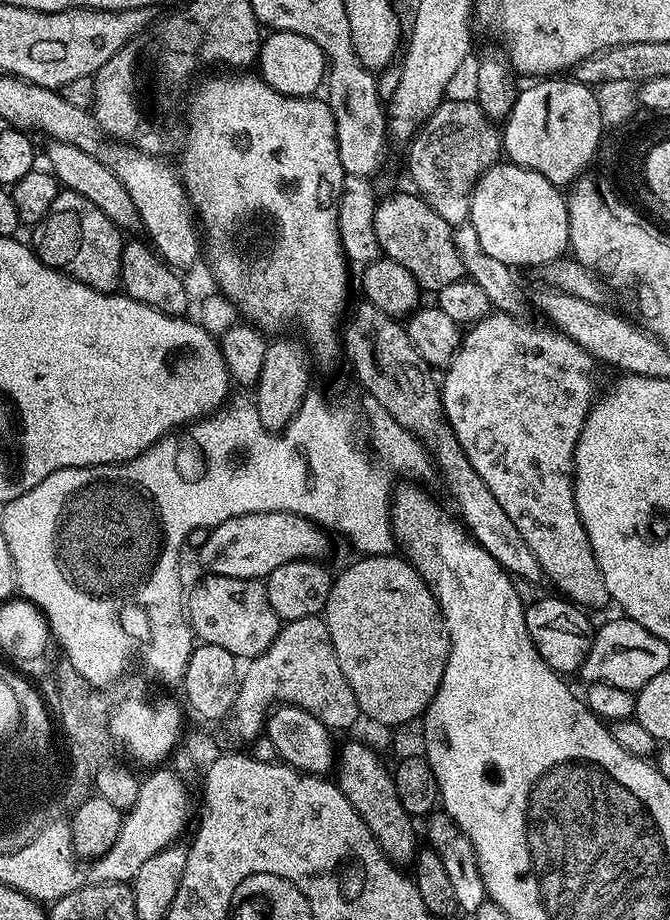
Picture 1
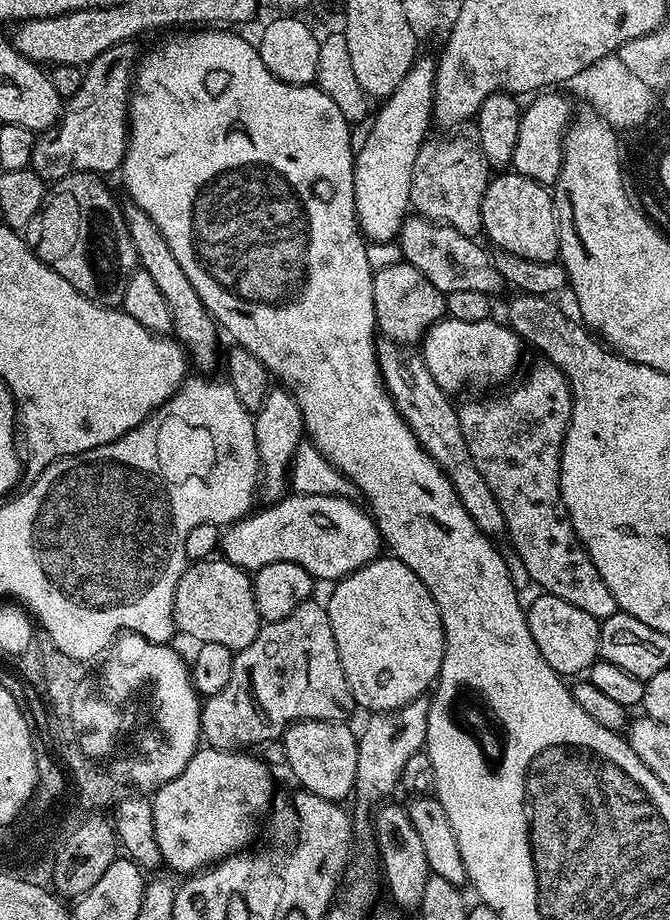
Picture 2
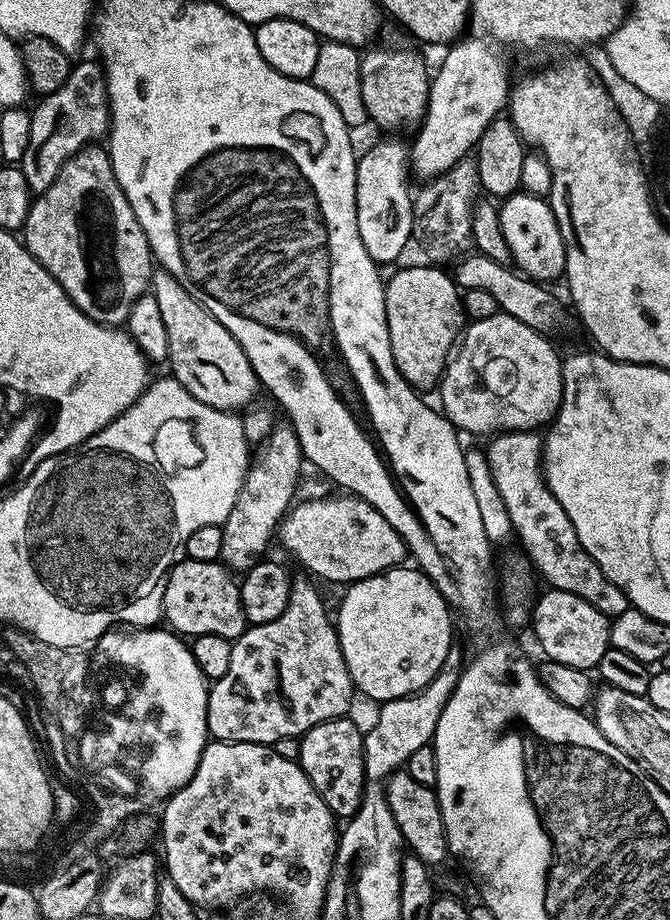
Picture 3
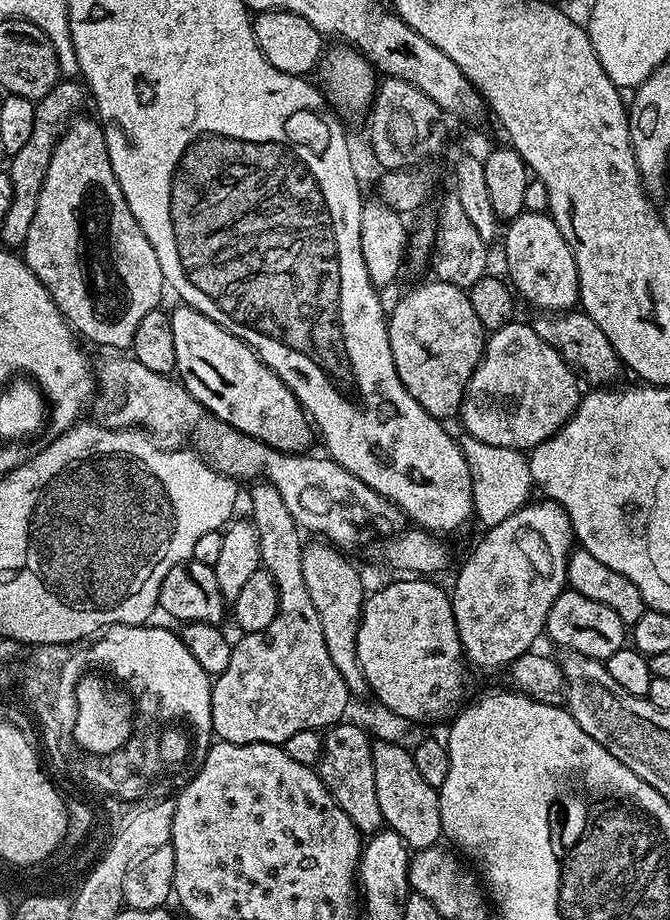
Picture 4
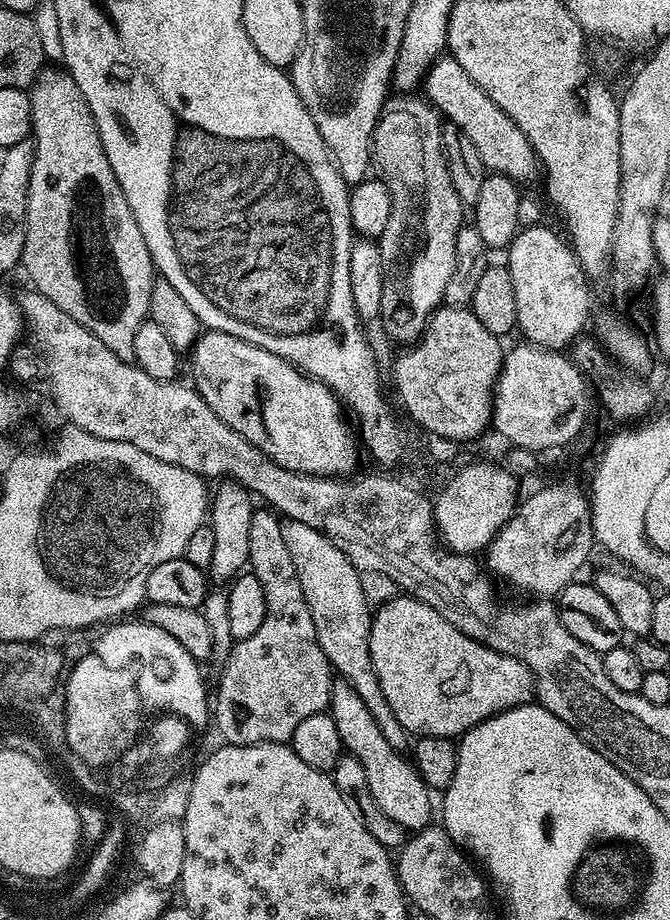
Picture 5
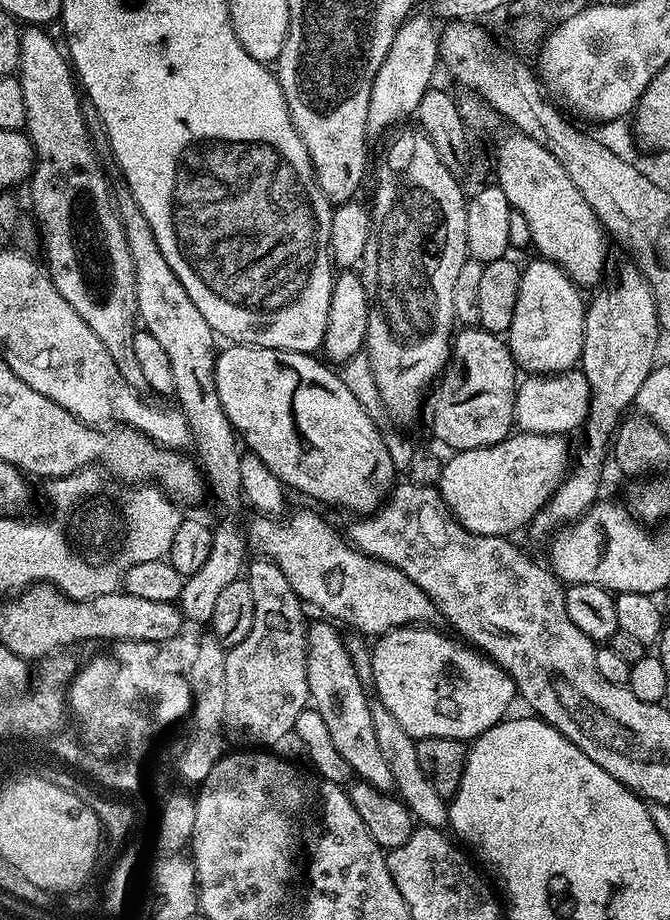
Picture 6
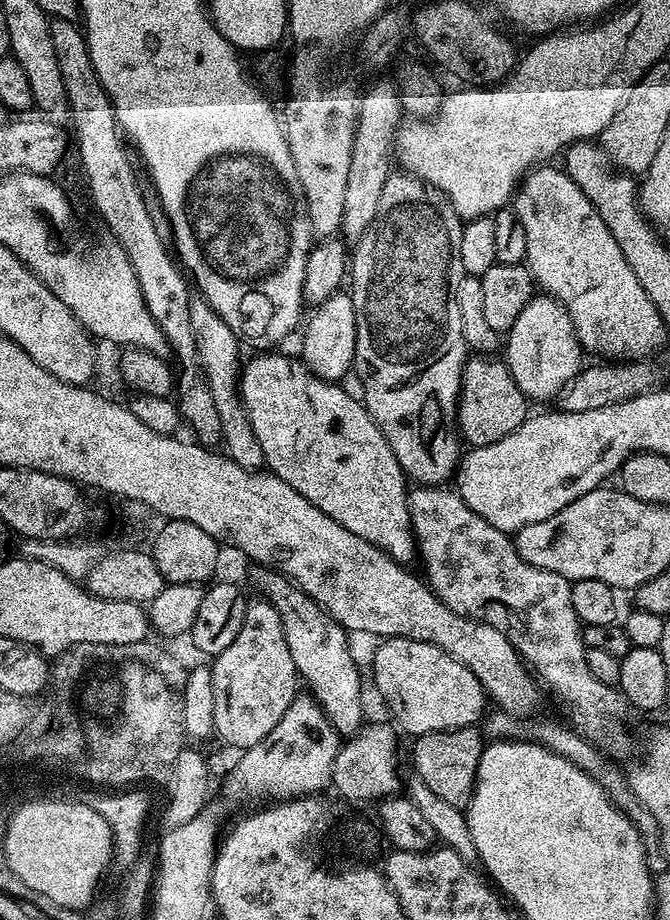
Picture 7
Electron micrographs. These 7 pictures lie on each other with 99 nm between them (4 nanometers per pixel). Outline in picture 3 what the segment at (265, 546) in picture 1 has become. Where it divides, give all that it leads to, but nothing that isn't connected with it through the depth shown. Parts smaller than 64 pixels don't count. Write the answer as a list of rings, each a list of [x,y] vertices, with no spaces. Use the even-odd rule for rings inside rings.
[[[325,494],[319,498],[307,498],[304,501],[301,499],[278,525],[278,544],[280,540],[281,546],[305,568],[301,569],[313,577],[321,576],[332,584],[347,586],[403,565],[408,556],[408,548],[390,526],[390,522],[386,522],[386,518],[382,518],[382,514],[374,510],[374,506],[370,506],[360,497],[351,494],[336,495],[340,496]]]

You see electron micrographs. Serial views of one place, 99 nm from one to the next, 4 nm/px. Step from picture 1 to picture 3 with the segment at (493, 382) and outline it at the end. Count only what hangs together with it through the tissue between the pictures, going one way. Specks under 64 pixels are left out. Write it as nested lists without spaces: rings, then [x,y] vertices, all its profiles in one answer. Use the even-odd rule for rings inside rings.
[[[536,430],[502,432],[493,435],[488,442],[486,453],[490,474],[510,516],[515,539],[520,539],[528,555],[527,563],[534,569],[535,575],[537,572],[548,583],[545,585],[549,589],[578,594],[578,598],[590,602],[594,610],[602,610],[604,616],[621,616],[630,606],[626,594],[618,590],[618,586],[614,586],[614,582],[602,574],[598,562],[586,554],[582,542],[578,542],[578,534],[574,534],[574,522],[566,518],[562,502],[550,494],[550,486],[544,481],[541,433]]]

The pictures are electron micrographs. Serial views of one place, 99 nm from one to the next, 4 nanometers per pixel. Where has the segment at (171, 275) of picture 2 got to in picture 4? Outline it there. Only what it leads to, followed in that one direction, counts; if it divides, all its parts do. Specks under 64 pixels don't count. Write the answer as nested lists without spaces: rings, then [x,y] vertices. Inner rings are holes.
[[[187,306],[171,309],[172,330],[174,332],[174,358],[176,359],[175,375],[179,383],[191,396],[199,402],[207,412],[226,422],[234,430],[246,434],[255,440],[261,440],[271,448],[277,448],[279,452],[303,453],[314,444],[314,429],[307,416],[304,415],[296,399],[292,397],[292,391],[278,378],[274,370],[270,370],[263,364],[245,340],[239,340],[234,334],[230,334],[218,322],[206,318],[198,310]]]

